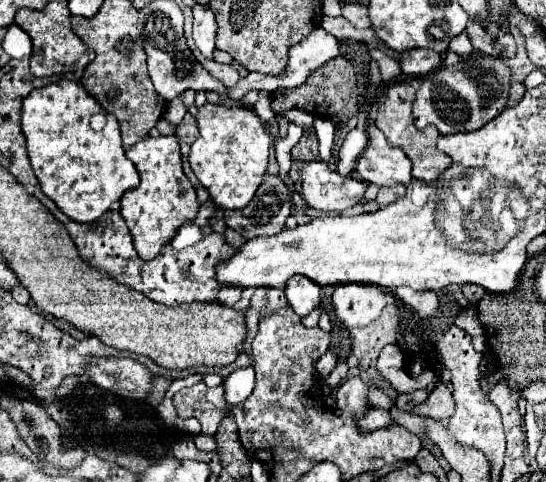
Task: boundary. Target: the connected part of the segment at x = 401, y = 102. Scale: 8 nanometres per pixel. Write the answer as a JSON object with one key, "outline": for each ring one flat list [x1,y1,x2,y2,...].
{"outline":[[404,81,404,83,390,85,388,93,386,93,386,101,384,101,384,111,376,119,376,127,386,135,386,141,390,145,400,147,408,155,408,159,412,161,412,175,416,179,422,179,426,183,434,183,452,165,452,159,436,149,436,141,440,137,436,127,428,125,426,129,416,129,414,119,412,119,414,99,416,99,416,87,412,83]]}

